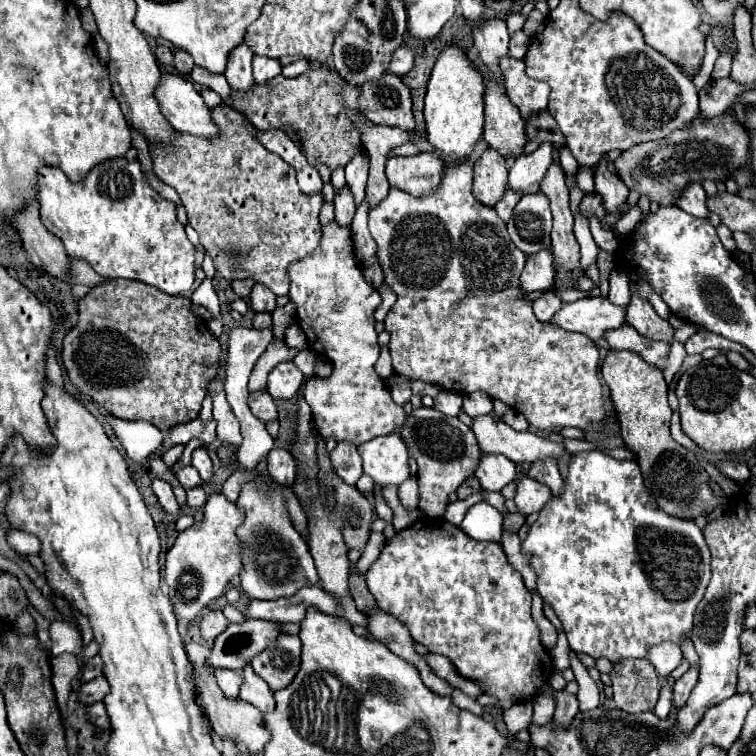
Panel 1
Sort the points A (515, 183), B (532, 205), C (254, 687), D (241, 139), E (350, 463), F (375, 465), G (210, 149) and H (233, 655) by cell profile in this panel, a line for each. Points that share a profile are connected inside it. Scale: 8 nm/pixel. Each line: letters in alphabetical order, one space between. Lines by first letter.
A
B
C
D G
E
F
H

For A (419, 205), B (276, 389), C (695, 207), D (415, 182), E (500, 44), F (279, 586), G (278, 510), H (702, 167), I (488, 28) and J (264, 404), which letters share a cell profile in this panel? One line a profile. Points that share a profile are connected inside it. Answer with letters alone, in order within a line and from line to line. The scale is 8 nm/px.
A
B
C
D
E I
F G
H
J

